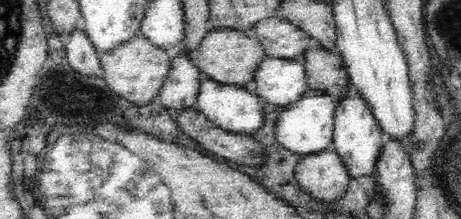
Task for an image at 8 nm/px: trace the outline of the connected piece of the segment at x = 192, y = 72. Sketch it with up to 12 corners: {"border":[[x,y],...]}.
{"border":[[191,51],[171,62],[159,98],[167,111],[195,105],[200,70]]}

